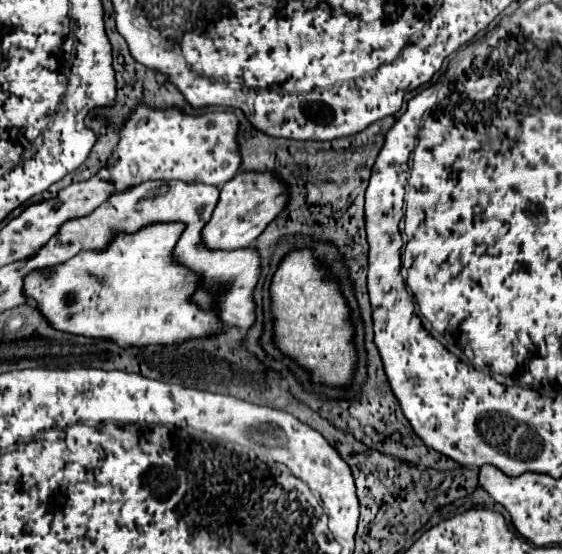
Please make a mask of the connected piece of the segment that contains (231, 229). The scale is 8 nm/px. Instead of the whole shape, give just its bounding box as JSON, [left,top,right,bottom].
[202,173,288,251]

